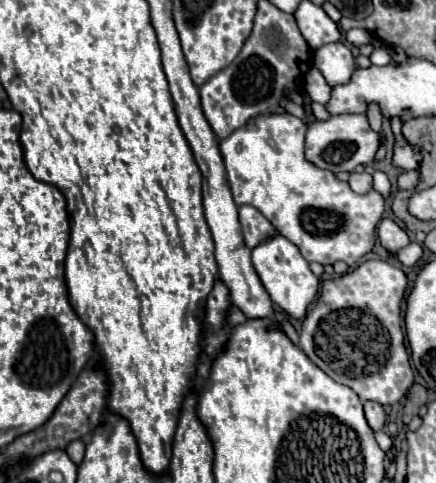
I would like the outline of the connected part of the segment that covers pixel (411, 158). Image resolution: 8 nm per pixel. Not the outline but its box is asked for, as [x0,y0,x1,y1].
[391,118,419,170]

